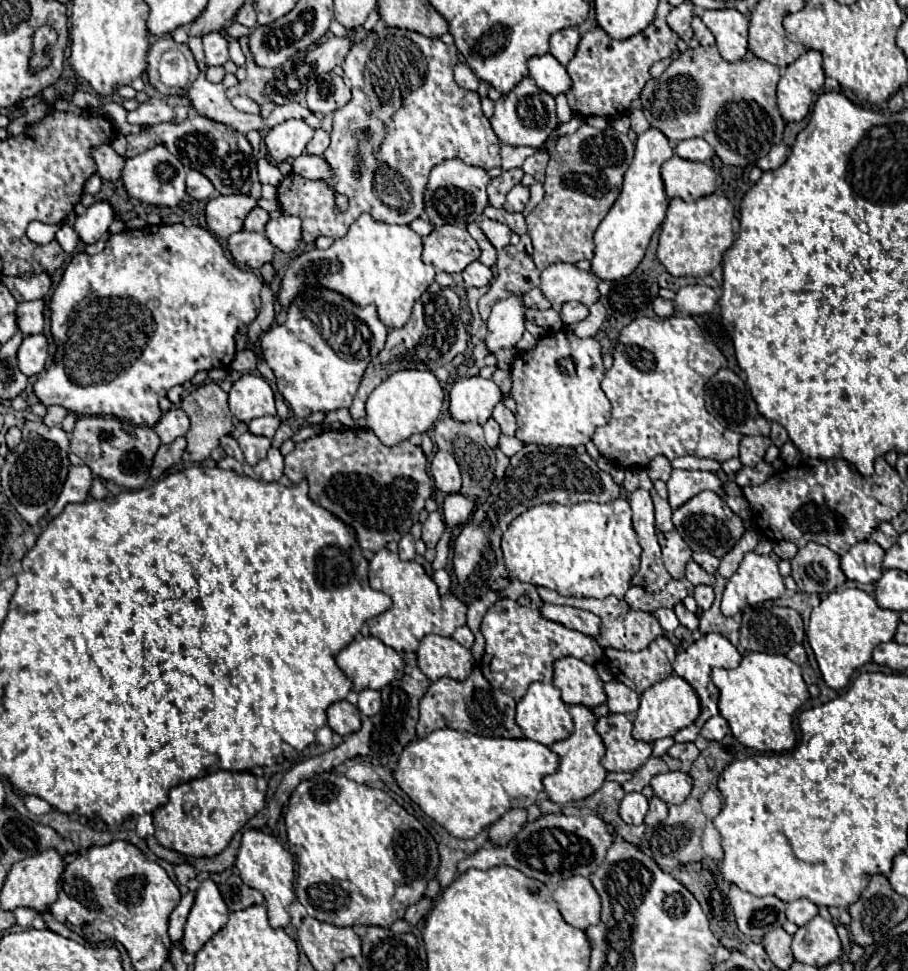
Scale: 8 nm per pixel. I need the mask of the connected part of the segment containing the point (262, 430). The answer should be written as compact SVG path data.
M267 415L267 417L253 419L249 423L249 431L255 435L265 435L271 439L275 435L275 431L279 429L279 425L281 425L281 419L277 415Z

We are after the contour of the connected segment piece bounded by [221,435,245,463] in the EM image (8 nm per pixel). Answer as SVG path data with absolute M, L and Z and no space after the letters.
M225 435L225 437L221 437L221 447L225 449L225 453L227 455L231 455L231 457L235 457L239 463L245 463L245 457L243 457L243 451L241 451L241 447L239 447L239 443L231 437L231 435Z

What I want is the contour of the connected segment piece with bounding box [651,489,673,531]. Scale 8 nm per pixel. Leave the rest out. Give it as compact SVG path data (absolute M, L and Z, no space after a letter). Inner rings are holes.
M651 489L651 497L655 503L655 523L659 531L671 531L673 523L671 523L671 507L667 501L663 501L655 489Z

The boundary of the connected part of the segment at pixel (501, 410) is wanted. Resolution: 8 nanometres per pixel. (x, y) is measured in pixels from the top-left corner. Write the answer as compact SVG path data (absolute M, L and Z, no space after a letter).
M499 403L497 407L495 407L495 411L493 411L493 419L501 425L501 431L503 431L503 435L509 435L509 437L515 437L515 433L517 433L517 429L519 429L519 425L517 425L517 419L515 419L515 415L503 405L503 403Z

